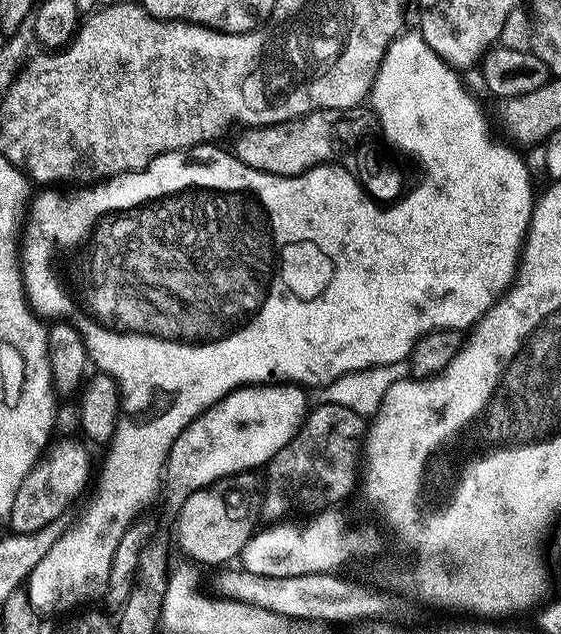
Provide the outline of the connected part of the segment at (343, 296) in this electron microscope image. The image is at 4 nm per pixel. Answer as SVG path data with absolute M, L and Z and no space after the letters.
M412 28L412 31L410 31L410 30L411 30L411 29L409 29L409 30L408 30L408 31L405 31L405 32L401 32L401 33L399 33L399 34L397 34L397 35L396 35L396 39L395 39L395 40L393 40L393 42L392 42L392 43L391 43L391 44L389 44L389 46L388 46L388 47L387 47L387 48L386 48L386 52L385 52L385 53L384 53L384 59L383 59L383 60L382 60L382 64L381 64L381 65L380 65L380 67L379 67L379 68L378 68L378 72L377 72L377 73L376 73L376 79L375 79L375 80L373 80L373 82L372 82L372 94L373 94L373 95L375 95L375 97L377 97L377 96L378 96L378 97L380 97L380 98L400 98L400 150L401 150L401 152L402 152L402 153L404 153L404 154L409 154L409 156L410 156L410 157L412 157L412 158L413 158L413 160L414 160L414 161L416 161L416 162L417 162L417 164L418 164L418 165L420 165L420 170L421 170L421 172L422 172L422 173L424 173L424 179L422 179L422 180L421 180L421 182L420 182L420 183L418 183L418 184L417 184L417 186L416 186L416 187L414 187L414 188L413 188L413 190L412 190L412 187L411 187L411 189L409 189L409 190L408 190L408 191L407 191L407 193L405 193L405 194L404 194L404 195L403 195L403 197L401 197L401 198L400 198L400 199L399 199L399 200L397 200L397 201L395 201L395 202L393 202L393 203L391 203L391 204L381 204L381 203L379 203L379 202L377 202L377 201L376 201L376 199L375 199L375 198L373 198L373 197L371 197L371 196L370 196L370 194L369 194L369 191L368 191L368 190L367 190L367 189L365 189L365 187L363 187L363 186L361 186L361 185L360 185L360 183L359 183L359 182L357 182L357 181L356 181L356 178L355 178L355 177L354 177L354 176L353 176L353 174L351 174L351 173L350 173L350 171L348 171L348 170L346 170L346 169L344 169L344 167L342 167L342 166L338 166L338 165L335 165L335 164L329 164L329 165L326 165L326 166L315 166L315 167L314 167L314 168L310 168L310 169L309 169L309 170L308 170L308 171L306 171L306 172L305 172L305 173L304 173L304 174L295 174L295 175L294 175L294 176L278 176L278 175L277 175L277 174L267 174L267 173L266 173L266 172L258 172L258 171L257 171L257 170L255 170L255 169L254 169L254 168L250 168L250 167L249 167L249 166L247 166L247 165L246 165L246 164L242 164L242 163L241 163L241 162L240 162L240 161L238 161L238 159L237 159L237 158L235 158L235 155L234 155L234 154L233 154L233 153L230 153L230 152L229 152L229 151L228 151L228 154L227 154L227 152L226 152L226 151L224 151L224 150L219 150L219 148L218 148L218 147L219 147L219 145L216 145L216 144L205 144L205 145L202 145L202 146L193 146L193 147L192 147L192 149L191 149L191 150L175 150L175 151L174 151L174 152L170 152L170 153L169 153L169 154L163 154L163 155L162 155L162 156L158 156L158 157L157 157L157 158L156 158L156 159L154 159L154 161L153 161L153 162L151 162L151 164L150 164L150 165L149 165L149 166L147 166L147 168L145 168L145 169L144 169L144 170L135 170L135 171L134 171L134 172L130 172L130 173L129 173L129 174L119 174L119 176L117 176L117 178L109 178L109 179L107 179L107 180L101 180L101 181L99 181L99 182L97 182L97 183L95 183L95 184L84 184L84 185L81 185L81 186L80 186L80 187L79 187L79 188L68 188L68 189L65 189L65 190L68 190L68 191L66 191L66 192L65 192L65 194L59 194L59 192L58 192L58 191L59 191L59 189L56 189L56 188L44 188L44 189L41 189L41 190L40 190L40 191L39 191L39 192L40 192L40 193L41 193L41 194L40 194L40 195L38 195L38 196L37 196L37 198L36 198L36 195L35 195L35 197L33 197L33 198L32 198L32 199L31 199L31 202L30 202L30 205L29 205L29 206L28 206L28 207L27 207L27 210L26 210L26 221L25 221L25 222L24 222L24 223L23 223L23 226L22 226L22 241L21 241L21 242L20 242L20 277L21 277L21 278L23 278L23 280L24 280L24 295L26 295L26 296L27 296L27 297L28 297L28 305L29 305L29 306L31 306L31 307L32 307L32 309L33 309L33 310L35 310L35 311L36 311L36 313L37 313L37 314L39 314L39 315L40 315L40 317L41 317L41 319L44 319L44 320L59 320L59 321L61 321L61 322L68 322L68 323L70 323L70 324L71 324L71 326L72 326L72 327L74 327L74 329L75 329L75 330L76 330L76 331L77 331L77 332L79 332L79 333L80 333L80 335L81 335L81 336L82 336L82 340L83 340L83 341L84 341L84 343L85 343L85 344L86 344L86 348L87 348L87 349L88 349L88 357L89 357L89 359L90 359L90 362L91 362L91 365L92 365L92 366L93 366L93 367L95 367L95 369L96 369L96 370L97 370L97 371L99 371L99 373L101 373L101 374L108 374L108 375L109 375L109 376L111 376L111 378L112 378L112 379L114 379L114 380L115 380L115 382L116 382L116 387L117 387L117 388L118 388L118 389L119 389L119 390L120 390L120 409L121 409L121 411L123 411L123 413L124 413L124 414L125 414L125 415L127 415L127 417L128 417L128 414L129 414L129 416L130 416L130 417L132 417L132 419L130 419L130 420L129 420L129 422L128 422L128 419L127 419L127 420L122 420L122 421L121 421L121 422L120 422L120 423L119 423L119 424L118 424L118 425L117 425L117 426L116 426L116 434L115 434L115 435L114 435L114 436L113 436L113 437L112 437L112 441L111 441L111 443L110 443L110 449L112 449L112 458L108 458L108 459L106 459L106 460L105 460L105 462L104 462L104 467L102 467L102 468L101 468L101 470L100 470L100 467L99 467L99 470L98 470L98 476L99 476L99 472L100 472L100 479L98 479L98 480L97 480L97 482L96 482L96 495L94 495L94 496L93 496L93 498L92 498L92 503L90 503L90 504L89 504L89 506L88 506L88 507L86 507L86 508L85 508L85 510L84 510L84 515L82 515L82 516L81 516L81 518L80 518L80 519L78 519L78 520L77 520L77 522L75 522L75 521L73 521L73 522L72 522L72 523L71 523L71 525L69 525L69 527L68 527L68 529L67 529L67 530L65 530L65 531L64 531L64 535L63 535L63 536L61 536L61 538L59 538L59 539L58 539L58 541L56 541L56 543L55 543L55 544L54 544L54 548L50 548L50 552L46 552L46 556L42 556L42 560L38 560L38 568L34 568L34 572L30 572L30 576L29 576L29 577L28 577L28 581L27 581L27 583L26 583L26 593L27 593L27 596L28 596L28 602L29 602L29 604L30 604L30 605L31 605L31 606L32 606L32 607L34 607L34 609L35 609L35 610L36 610L36 612L37 612L37 615L40 615L40 616L45 616L45 615L44 615L44 614L60 614L60 613L62 613L62 612L63 612L63 610L72 610L72 609L73 609L73 610L72 610L72 611L75 611L75 610L76 610L76 609L77 609L77 608L80 608L80 607L83 607L83 606L84 606L84 605L85 605L85 604L88 604L88 603L84 603L84 604L83 604L83 602L88 602L88 601L90 601L90 600L91 600L91 598L96 598L96 597L98 597L98 596L99 596L99 594L100 594L100 597L101 597L101 595L103 595L103 594L104 594L104 593L105 593L105 591L107 591L107 589L108 589L108 581L109 581L109 580L110 580L110 560L114 560L114 548L118 548L118 540L122 540L122 532L126 532L126 528L127 528L127 527L128 527L128 526L130 526L130 525L132 525L132 523L133 523L133 522L135 522L135 521L137 521L137 519L139 519L139 518L140 518L140 517L141 517L141 515L143 515L143 514L140 514L140 513L142 513L142 512L143 512L143 510L144 510L144 509L146 509L146 508L147 508L147 506L148 506L148 505L150 505L150 504L151 504L151 502L152 502L152 501L154 501L154 500L155 500L155 498L156 498L156 493L158 493L158 492L159 492L159 494L160 494L160 493L161 493L161 490L162 490L162 479L163 479L163 478L164 478L164 477L165 477L165 474L166 474L166 467L167 467L167 464L168 464L168 453L169 453L169 452L170 452L170 448L171 448L171 447L172 447L172 445L173 445L173 444L174 444L174 440L178 440L178 436L179 436L179 435L180 435L180 434L181 434L181 433L182 433L182 432L183 432L183 431L184 431L184 430L185 430L185 428L186 428L186 427L188 427L188 426L189 426L189 424L191 424L191 422L192 422L192 421L193 421L193 420L194 420L194 419L195 419L195 418L196 418L196 417L198 417L198 416L199 416L199 414L204 414L204 413L206 413L206 412L207 412L207 410L209 410L209 409L210 409L210 407L211 407L211 406L213 406L213 405L214 405L214 404L218 404L218 400L222 400L222 399L223 399L223 398L224 398L224 397L225 397L225 396L226 396L226 395L228 395L228 394L229 394L229 393L230 393L230 392L234 392L234 391L235 391L235 390L239 390L239 389L240 389L240 387L241 387L241 386L258 386L258 385L261 385L261 384L268 384L268 383L272 383L272 384L299 384L299 385L301 385L301 386L303 386L303 387L305 387L305 388L313 388L313 387L318 387L318 386L326 386L326 385L330 385L330 383L331 383L331 382L332 382L332 381L334 381L334 380L338 380L338 378L339 378L339 377L342 377L342 376L346 376L346 375L347 375L347 374L348 374L348 373L352 373L352 372L358 372L358 371L359 371L359 370L362 370L362 369L370 369L370 368L372 368L372 367L376 367L376 366L378 366L378 365L388 365L388 364L394 364L394 363L395 363L395 362L396 362L396 361L402 361L402 360L405 360L405 359L407 359L407 358L408 358L408 357L409 357L409 355L411 355L411 352L412 352L412 350L413 350L413 349L414 349L414 348L415 348L415 346L416 346L416 343L417 343L417 342L419 342L419 341L420 341L420 339L421 339L421 338L423 338L423 337L424 337L424 335L426 335L426 334L428 334L428 333L429 333L429 332L430 332L430 331L431 331L431 330L458 330L458 331L461 331L461 332L468 332L468 331L471 331L471 329L472 329L472 327L473 327L473 326L475 326L475 325L476 325L476 323L477 323L477 322L479 322L479 320L480 320L480 317L481 317L481 316L483 316L483 315L484 315L484 313L486 313L486 312L487 312L487 311L488 311L488 309L490 309L490 308L491 308L491 307L492 307L492 305L494 305L494 304L495 304L495 303L496 303L496 301L498 301L498 300L499 300L499 298L500 298L500 295L501 295L501 294L503 294L503 293L504 293L504 291L505 291L505 290L507 290L507 289L508 289L508 287L509 287L509 286L511 286L511 285L512 285L512 283L513 283L513 281L514 281L514 279L515 279L515 277L516 277L516 272L517 272L517 269L518 269L518 267L519 267L519 265L520 265L520 252L521 252L521 250L523 250L523 248L524 248L524 238L525 238L525 237L526 237L526 236L527 236L527 235L528 235L528 229L529 229L529 228L530 228L530 220L531 220L531 219L532 219L532 207L533 207L533 205L534 205L534 193L533 193L533 194L532 194L532 174L531 174L531 172L530 172L530 171L528 171L528 166L527 166L527 164L526 164L526 163L524 163L524 158L523 158L523 156L522 156L522 155L520 155L520 154L519 154L519 152L520 152L520 153L521 153L521 151L520 151L520 150L519 150L519 149L517 149L517 147L516 147L516 146L515 146L515 145L512 145L512 146L513 146L513 147L512 147L512 146L507 146L507 144L506 144L506 143L504 143L504 142L499 142L499 140L498 140L498 139L496 139L496 138L495 138L495 136L494 136L494 135L492 135L492 130L491 130L491 128L490 128L490 127L488 127L488 118L487 118L487 116L486 116L486 115L484 115L484 110L483 110L483 108L482 108L482 107L480 107L480 102L479 102L479 100L478 100L478 99L476 99L476 98L475 98L475 96L474 96L474 95L472 95L472 94L471 94L471 92L470 92L470 91L468 91L468 90L467 90L467 88L466 88L466 87L464 87L464 82L463 82L463 80L462 80L462 79L460 79L460 78L463 78L463 77L461 77L461 75L460 75L460 74L459 74L459 73L457 73L457 71L456 71L456 70L455 70L455 69L453 69L453 67L451 67L451 66L447 66L447 65L446 65L446 63L445 63L445 62L444 62L444 61L443 61L443 60L442 60L442 59L440 59L440 58L439 58L439 56L438 56L438 55L437 55L437 54L435 54L435 53L434 53L434 51L433 51L433 50L432 50L432 49L431 49L431 48L430 48L430 44L426 44L426 40L425 40L425 39L424 39L424 37L423 37L423 36L422 36L422 35L421 35L421 34L420 34L420 31L419 31L419 29L416 29L416 28Z

